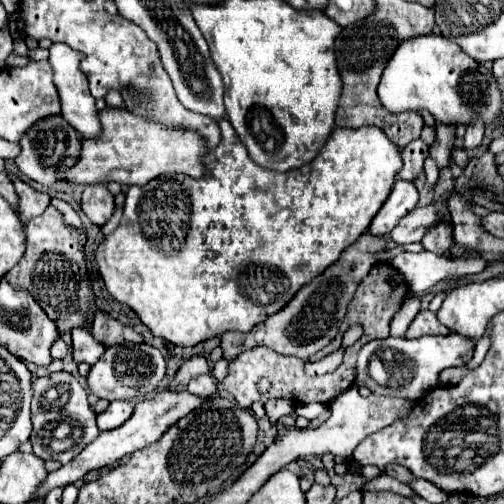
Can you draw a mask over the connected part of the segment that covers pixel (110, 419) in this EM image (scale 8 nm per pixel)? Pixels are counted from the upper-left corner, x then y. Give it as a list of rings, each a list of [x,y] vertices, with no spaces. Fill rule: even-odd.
[[[111,402],[107,410],[97,414],[97,428],[99,430],[113,430],[119,428],[129,416],[133,414],[133,402]]]

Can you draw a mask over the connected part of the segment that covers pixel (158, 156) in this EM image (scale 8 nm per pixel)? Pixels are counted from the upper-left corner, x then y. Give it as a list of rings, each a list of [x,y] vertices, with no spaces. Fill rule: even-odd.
[[[103,108],[99,112],[101,134],[97,138],[81,138],[81,154],[63,178],[69,184],[107,184],[119,182],[123,186],[143,186],[149,180],[167,174],[181,172],[191,178],[201,178],[205,168],[201,158],[207,154],[205,142],[197,132],[189,130],[171,130],[161,128],[161,124],[153,124],[147,118],[133,116],[123,112],[123,108]]]

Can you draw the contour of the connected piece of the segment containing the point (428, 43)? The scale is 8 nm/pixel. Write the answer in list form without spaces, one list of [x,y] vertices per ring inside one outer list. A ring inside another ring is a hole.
[[[437,32],[409,38],[397,46],[383,70],[379,98],[391,112],[429,110],[435,120],[443,124],[469,126],[477,116],[481,116],[487,126],[501,112],[501,92],[493,72],[469,58],[455,42]]]

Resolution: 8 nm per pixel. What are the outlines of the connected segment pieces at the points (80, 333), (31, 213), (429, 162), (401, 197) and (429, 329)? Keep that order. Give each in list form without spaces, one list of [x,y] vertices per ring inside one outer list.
[[[73,328],[73,360],[79,362],[87,362],[87,364],[95,364],[101,354],[105,352],[105,346],[93,338],[93,334],[85,328]]]
[[[11,174],[9,178],[11,178],[11,182],[13,182],[13,186],[15,186],[15,192],[17,192],[17,196],[19,196],[17,212],[19,212],[21,222],[23,222],[23,224],[27,224],[31,218],[35,218],[35,216],[43,214],[43,212],[45,212],[45,208],[47,208],[47,206],[49,206],[49,202],[51,202],[49,194],[33,190],[29,184],[21,182],[15,174]]]
[[[427,154],[427,158],[425,158],[425,178],[427,178],[427,184],[429,184],[429,186],[435,186],[437,174],[439,174],[439,168],[437,168],[437,164],[433,162],[433,158]]]
[[[397,180],[387,202],[383,204],[383,208],[375,214],[371,226],[369,226],[369,234],[381,238],[385,234],[389,234],[395,224],[407,214],[411,212],[415,206],[417,206],[417,200],[419,200],[419,194],[417,194],[417,188],[413,182],[405,182],[405,180]]]
[[[419,312],[415,316],[415,320],[409,324],[405,338],[419,338],[419,336],[427,336],[427,334],[445,334],[449,332],[433,312]]]

